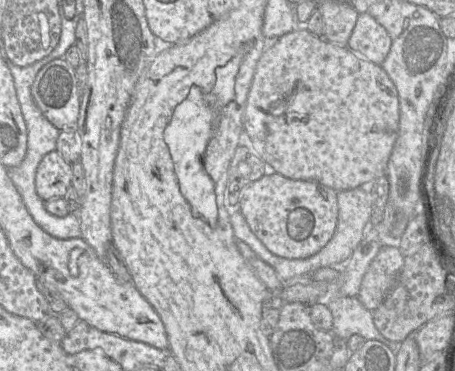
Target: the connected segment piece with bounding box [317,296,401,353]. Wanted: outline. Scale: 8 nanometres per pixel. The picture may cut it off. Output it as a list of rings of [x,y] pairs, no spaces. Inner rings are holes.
[[[319,297],[317,302],[328,306],[333,317],[332,334],[338,340],[347,340],[352,335],[360,335],[366,340],[377,340],[385,344],[394,353],[397,353],[400,349],[401,342],[395,342],[385,338],[376,328],[373,321],[373,311],[366,309],[357,297],[333,297],[329,302],[329,298]]]

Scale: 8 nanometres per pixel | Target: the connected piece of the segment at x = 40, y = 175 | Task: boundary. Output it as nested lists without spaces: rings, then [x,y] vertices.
[[[52,151],[43,157],[37,167],[36,193],[44,201],[63,198],[72,185],[72,177],[72,164],[66,162],[57,151]]]

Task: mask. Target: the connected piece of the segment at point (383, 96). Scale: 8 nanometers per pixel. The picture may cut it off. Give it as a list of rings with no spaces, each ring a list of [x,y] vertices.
[[[294,29],[276,40],[268,41],[258,61],[254,78],[248,94],[243,118],[242,144],[254,151],[267,165],[287,178],[320,183],[335,191],[345,191],[361,187],[375,178],[385,176],[387,164],[392,153],[399,130],[399,100],[396,87],[384,69],[360,55],[347,46],[331,43],[308,30]]]

